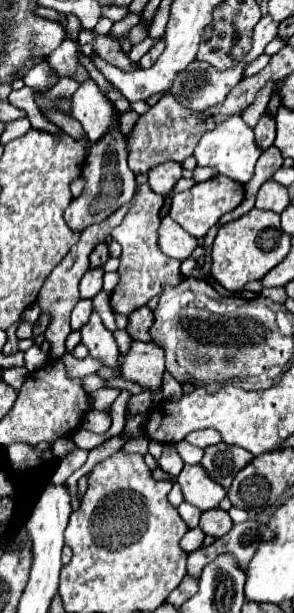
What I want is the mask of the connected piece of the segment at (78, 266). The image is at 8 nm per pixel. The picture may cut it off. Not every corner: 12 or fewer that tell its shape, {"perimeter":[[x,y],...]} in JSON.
{"perimeter":[[130,204],[88,226],[46,278],[38,306],[50,316],[44,336],[60,358],[70,334],[78,284],[90,252],[106,242]]}

